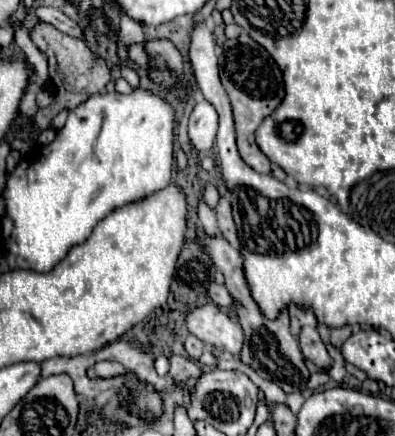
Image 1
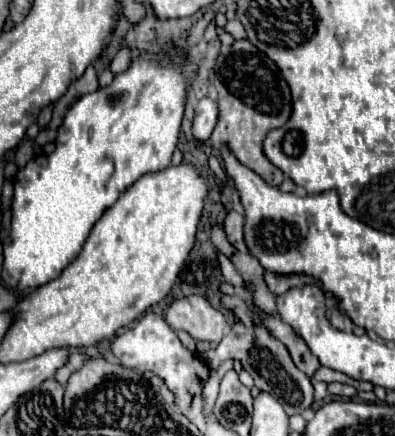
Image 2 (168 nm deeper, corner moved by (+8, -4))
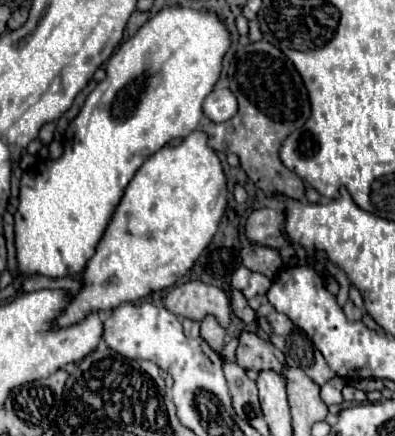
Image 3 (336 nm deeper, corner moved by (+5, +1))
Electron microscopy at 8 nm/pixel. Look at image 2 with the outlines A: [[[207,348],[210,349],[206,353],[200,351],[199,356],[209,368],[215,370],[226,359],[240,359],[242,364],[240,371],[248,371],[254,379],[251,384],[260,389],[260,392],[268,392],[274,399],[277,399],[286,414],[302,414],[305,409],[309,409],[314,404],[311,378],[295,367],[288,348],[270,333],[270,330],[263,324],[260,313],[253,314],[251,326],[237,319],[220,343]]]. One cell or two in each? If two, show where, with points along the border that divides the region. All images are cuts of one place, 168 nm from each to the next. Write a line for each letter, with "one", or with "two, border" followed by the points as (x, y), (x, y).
A: one

